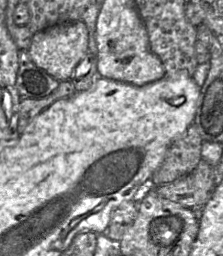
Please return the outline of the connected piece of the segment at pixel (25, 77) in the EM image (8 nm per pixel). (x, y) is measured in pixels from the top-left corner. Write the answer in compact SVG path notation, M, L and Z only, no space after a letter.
M19 50L16 84L22 98L46 97L58 87L59 82L36 66L27 50Z

